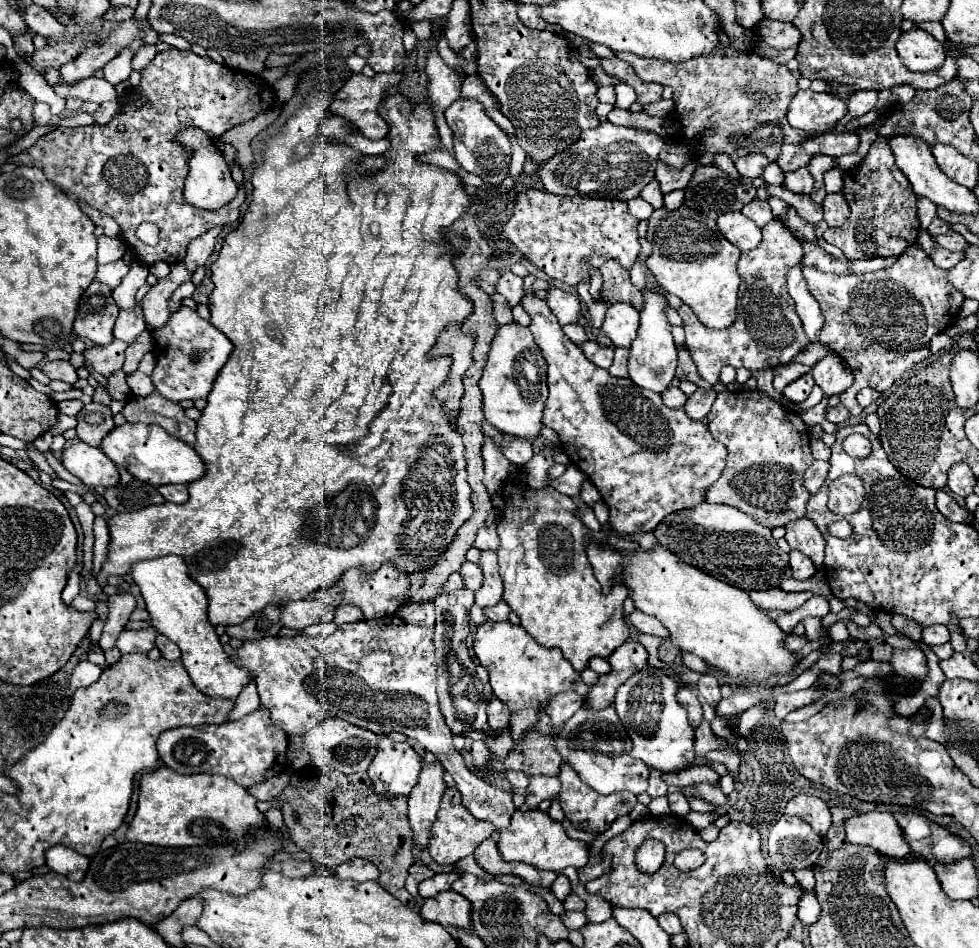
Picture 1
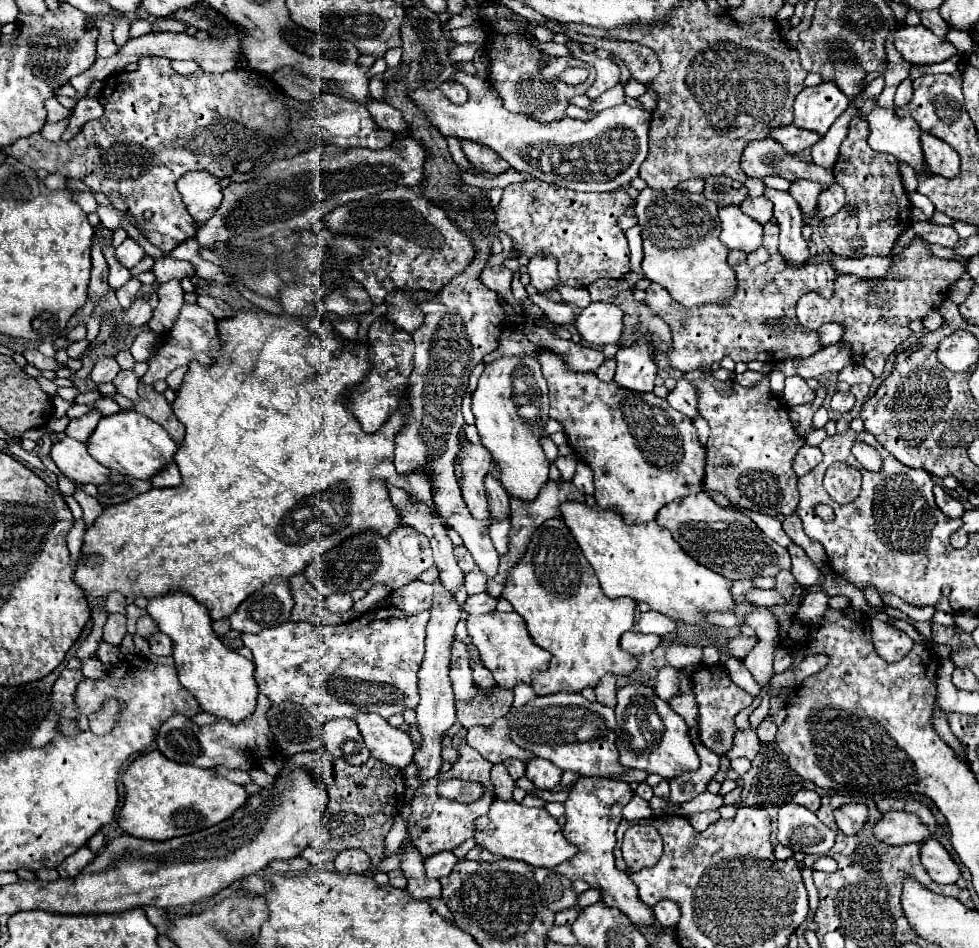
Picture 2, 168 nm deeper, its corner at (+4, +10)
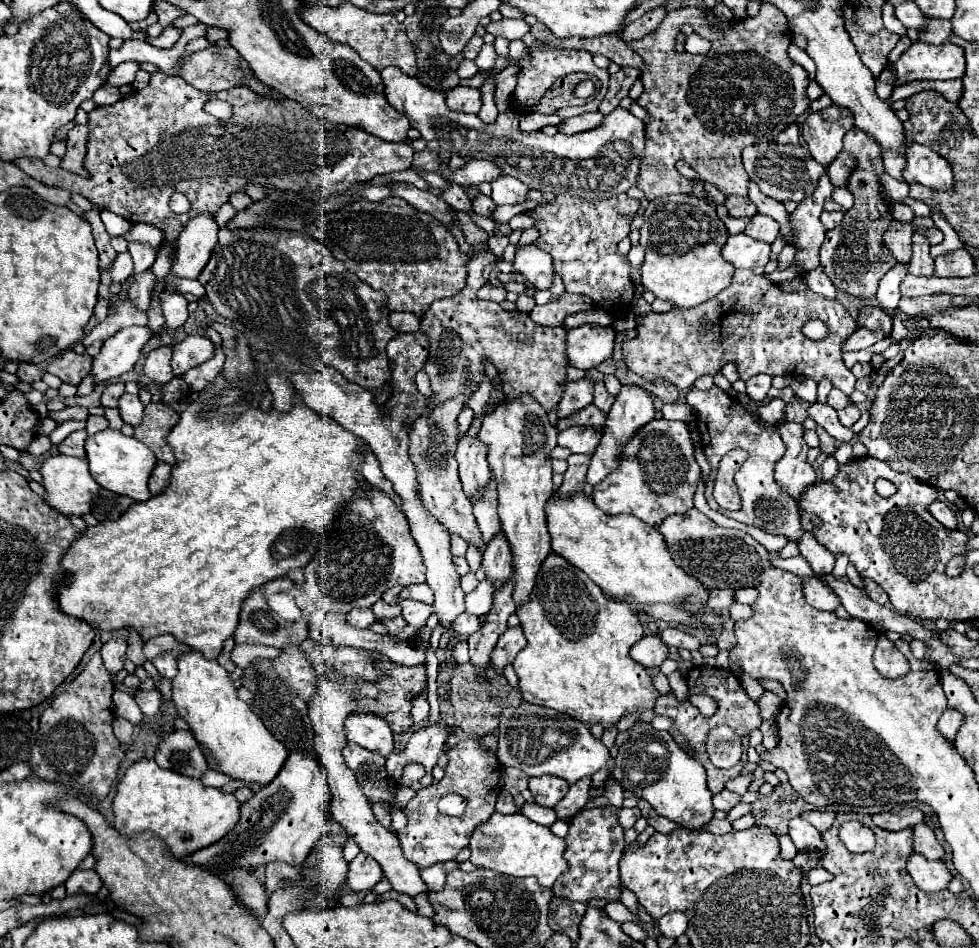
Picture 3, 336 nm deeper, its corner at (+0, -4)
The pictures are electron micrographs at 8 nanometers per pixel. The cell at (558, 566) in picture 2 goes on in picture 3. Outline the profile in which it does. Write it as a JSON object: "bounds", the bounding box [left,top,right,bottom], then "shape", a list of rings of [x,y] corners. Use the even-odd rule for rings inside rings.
{"bounds":[512,552,660,728],"shape":[[[550,552],[550,556],[542,562],[540,574],[536,576],[530,602],[518,606],[516,616],[520,618],[520,628],[524,630],[528,644],[518,652],[512,666],[520,678],[526,702],[554,708],[556,712],[578,718],[588,726],[602,722],[604,728],[616,724],[628,712],[654,708],[660,694],[652,686],[652,678],[646,668],[628,656],[630,648],[644,636],[638,614],[624,602],[608,600],[596,582],[592,582],[582,570],[576,570],[576,566],[572,566],[566,558]]]}

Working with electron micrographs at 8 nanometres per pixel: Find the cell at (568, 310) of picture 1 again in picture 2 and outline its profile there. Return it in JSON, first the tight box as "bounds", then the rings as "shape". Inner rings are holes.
{"bounds":[528,254,558,292],"shape":[[[536,254],[528,262],[528,274],[530,274],[530,284],[538,292],[550,292],[558,284],[558,274],[556,274],[556,258],[550,254]]]}

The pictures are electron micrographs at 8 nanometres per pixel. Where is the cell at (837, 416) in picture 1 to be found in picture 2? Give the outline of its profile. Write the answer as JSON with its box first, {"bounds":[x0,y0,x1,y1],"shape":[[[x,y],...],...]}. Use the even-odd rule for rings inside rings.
{"bounds":[830,392,856,414],"shape":[[[836,392],[836,394],[832,396],[830,406],[832,406],[832,410],[844,414],[844,412],[850,412],[850,410],[852,410],[854,402],[856,402],[856,398],[854,398],[852,392]]]}

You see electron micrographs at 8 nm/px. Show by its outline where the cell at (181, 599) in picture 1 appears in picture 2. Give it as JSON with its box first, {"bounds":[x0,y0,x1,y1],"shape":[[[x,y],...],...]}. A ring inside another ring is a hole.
{"bounds":[148,594,256,724],"shape":[[[168,594],[164,598],[152,598],[148,602],[148,614],[158,622],[158,628],[174,640],[174,662],[178,670],[178,682],[198,702],[200,710],[224,718],[230,724],[248,720],[256,710],[256,680],[254,664],[238,652],[226,648],[210,626],[208,610],[188,594]]]}

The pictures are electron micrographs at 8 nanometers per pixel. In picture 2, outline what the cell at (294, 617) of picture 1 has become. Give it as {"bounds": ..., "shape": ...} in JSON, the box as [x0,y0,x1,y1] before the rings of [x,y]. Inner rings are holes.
{"bounds":[328,594,354,614],"shape":[[[336,594],[336,596],[330,596],[328,598],[328,610],[330,612],[340,614],[340,612],[350,610],[352,606],[354,606],[354,600],[352,600],[350,594]]]}

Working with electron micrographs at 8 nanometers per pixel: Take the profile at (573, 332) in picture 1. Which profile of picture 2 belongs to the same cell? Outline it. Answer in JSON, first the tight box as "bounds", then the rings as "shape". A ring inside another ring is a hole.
{"bounds":[532,294,574,324],"shape":[[[534,294],[532,296],[532,302],[538,306],[538,308],[542,308],[544,312],[546,312],[546,316],[548,316],[548,320],[550,322],[554,322],[554,324],[568,324],[568,322],[572,322],[574,320],[574,312],[572,312],[572,306],[568,306],[568,304],[564,304],[564,302],[556,302],[556,300],[552,300],[552,298],[546,298],[544,294]]]}

